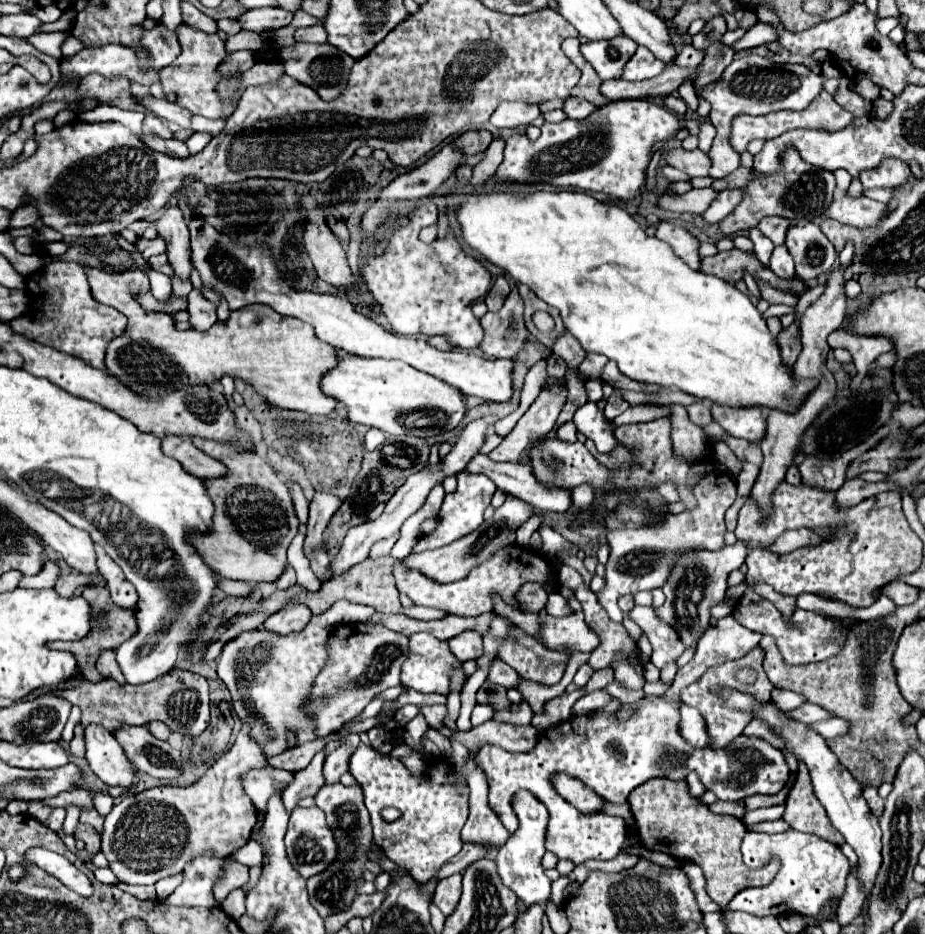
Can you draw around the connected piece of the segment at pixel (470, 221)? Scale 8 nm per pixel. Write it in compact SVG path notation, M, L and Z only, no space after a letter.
M461 192L463 204L455 208L455 218L461 226L461 236L463 240L477 252L481 254L487 262L495 264L503 272L507 272L517 284L529 286L543 302L549 306L557 308L561 314L561 320L565 328L581 342L581 348L591 354L603 354L609 360L615 360L619 370L633 378L633 380L643 380L643 382L653 382L661 384L663 388L677 388L687 394L693 394L697 398L711 398L719 404L731 404L731 406L769 406L769 408L781 408L781 410L795 410L803 398L811 392L811 388L817 386L817 380L795 380L791 372L781 362L779 356L779 346L777 340L771 336L767 330L767 324L763 316L757 312L753 302L749 300L747 294L743 294L737 286L731 286L729 282L723 282L715 276L691 270L683 260L679 260L671 246L665 242L657 240L655 236L647 236L643 226L639 226L631 214L619 206L613 204L603 204L595 200L593 196L585 192L529 192L529 194L513 194L513 192Z

